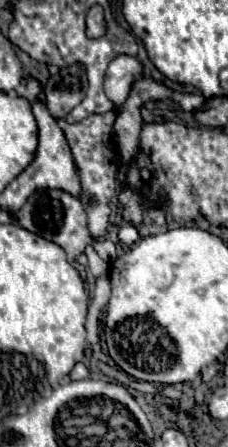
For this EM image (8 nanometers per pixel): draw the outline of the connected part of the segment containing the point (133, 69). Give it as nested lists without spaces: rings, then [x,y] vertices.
[[[117,55],[107,69],[105,75],[105,93],[109,99],[121,107],[125,103],[135,81],[143,77],[143,63],[135,55]]]

